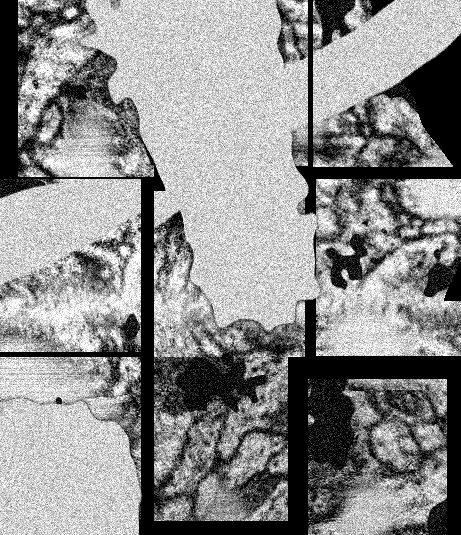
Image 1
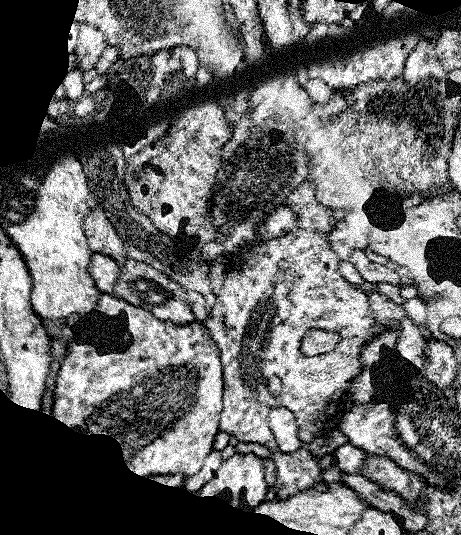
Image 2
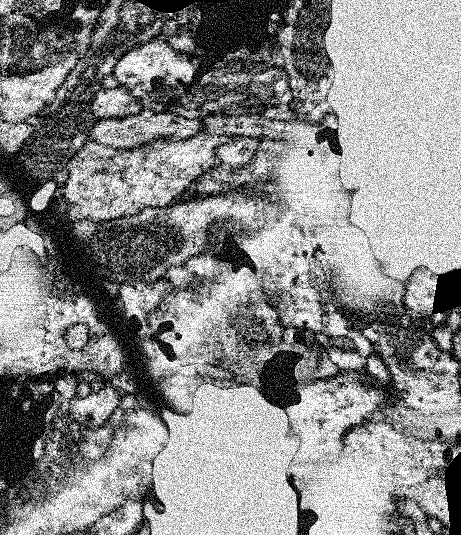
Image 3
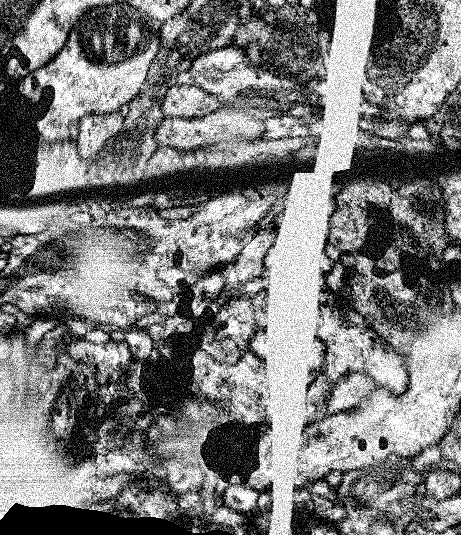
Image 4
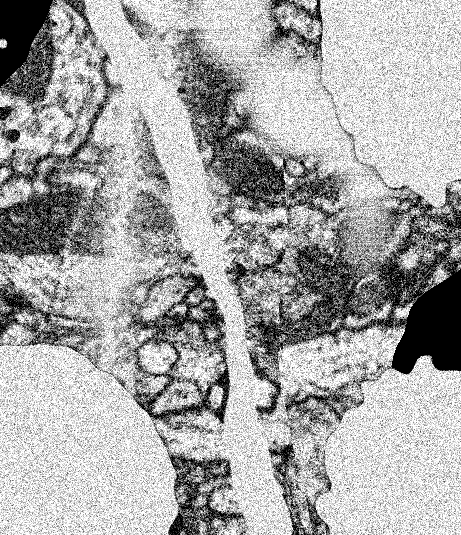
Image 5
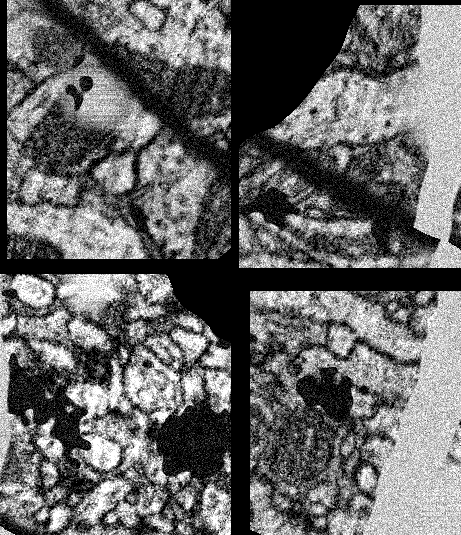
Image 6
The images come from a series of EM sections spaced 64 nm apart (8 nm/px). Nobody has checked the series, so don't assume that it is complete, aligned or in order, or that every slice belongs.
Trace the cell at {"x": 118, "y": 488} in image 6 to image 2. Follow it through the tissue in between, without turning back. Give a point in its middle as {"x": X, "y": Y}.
{"x": 349, "y": 234}

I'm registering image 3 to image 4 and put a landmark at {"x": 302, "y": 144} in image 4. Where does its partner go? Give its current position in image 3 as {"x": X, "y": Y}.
{"x": 234, "y": 140}

